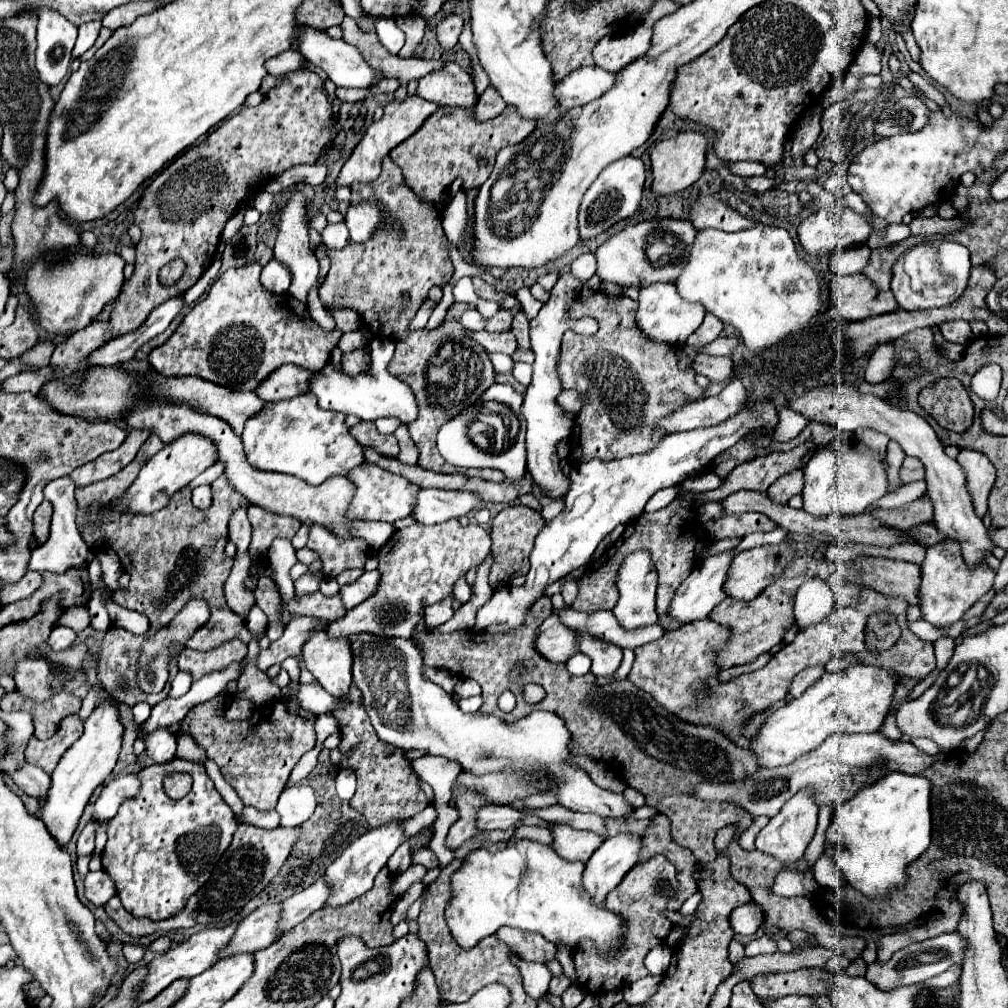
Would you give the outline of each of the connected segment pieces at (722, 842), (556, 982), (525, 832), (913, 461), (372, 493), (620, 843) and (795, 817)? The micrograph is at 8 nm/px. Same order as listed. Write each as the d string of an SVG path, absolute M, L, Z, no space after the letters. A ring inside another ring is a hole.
M723 827L723 829L717 833L717 837L715 837L715 845L717 845L719 851L725 851L725 849L729 847L729 843L731 843L735 831L737 831L737 827Z
M561 975L561 977L553 977L547 995L549 995L549 997L561 997L561 995L569 989L569 985L571 985L571 983L569 983L569 979L567 979L565 975Z
M521 827L519 829L519 837L523 839L531 839L531 841L539 841L543 845L551 843L551 833L545 827Z
M905 457L899 477L903 483L911 483L911 481L921 481L925 479L925 467L917 457Z
M361 463L361 465L353 467L353 471L349 471L347 477L357 485L357 493L349 507L349 517L353 517L353 519L395 523L397 519L409 517L417 505L417 495L421 491L421 487L407 481L405 477L399 477L399 475L393 475L385 469L381 469L379 465Z
M617 833L615 837L607 837L603 841L603 845L591 855L591 859L585 863L585 873L583 873L583 883L585 889L591 893L593 903L603 903L607 893L617 887L617 883L621 883L621 879L625 877L625 873L639 861L641 857L641 849L643 849L643 835L637 833Z
M805 787L801 789L799 793L795 793L783 807L781 811L771 817L771 821L767 823L767 827L763 827L757 835L757 841L755 841L755 847L763 853L769 853L777 859L781 859L783 863L791 863L791 861L797 861L803 857L809 841L813 839L815 835L815 829L817 829L817 803L815 803L815 797L813 797L815 789L811 787Z

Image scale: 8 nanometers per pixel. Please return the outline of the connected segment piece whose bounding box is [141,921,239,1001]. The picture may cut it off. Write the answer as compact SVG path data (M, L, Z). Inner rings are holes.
M233 921L225 927L213 927L213 929L203 929L195 935L191 935L187 941L175 945L173 949L169 949L167 953L155 955L149 963L149 979L145 981L145 989L141 991L141 1001L149 1001L155 995L159 995L161 989L165 989L167 985L171 985L175 979L181 977L195 977L201 975L203 971L207 971L211 965L215 965L219 961L219 953L231 943L235 931L237 931L239 923Z

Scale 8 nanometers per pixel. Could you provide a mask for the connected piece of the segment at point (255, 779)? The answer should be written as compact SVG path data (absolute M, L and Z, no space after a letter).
M231 681L215 699L193 707L179 723L179 735L191 735L197 745L207 751L207 757L219 765L223 777L233 785L245 805L253 805L257 809L275 809L275 803L287 785L289 773L299 759L317 745L317 715L303 709L297 697L293 697L291 701L279 699L273 705L259 707L249 719L229 721L219 713L219 709L221 703L231 699L235 693L237 681Z

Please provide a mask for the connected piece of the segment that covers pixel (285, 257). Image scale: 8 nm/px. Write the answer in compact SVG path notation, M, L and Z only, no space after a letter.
M293 195L287 205L281 211L281 221L279 221L279 235L277 235L277 243L275 243L275 257L285 263L285 267L291 271L291 287L289 287L289 295L295 297L301 303L307 303L307 295L313 287L319 287L319 263L317 257L309 245L309 233L307 233L307 205L305 205L305 197L303 195Z

